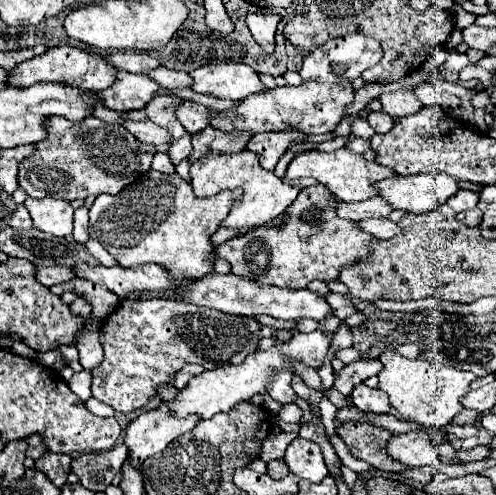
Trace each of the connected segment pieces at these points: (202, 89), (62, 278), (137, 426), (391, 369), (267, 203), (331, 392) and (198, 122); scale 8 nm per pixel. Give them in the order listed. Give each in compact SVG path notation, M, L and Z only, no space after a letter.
M241 62L207 64L191 74L191 88L199 94L209 94L223 100L245 100L251 94L265 92L257 72Z
M37 266L35 268L35 276L37 280L41 280L43 286L53 286L59 282L69 282L73 278L73 272L69 272L69 266Z
M157 408L139 414L125 430L125 446L129 450L127 462L133 468L139 468L145 458L161 452L171 440L193 430L195 424L197 420L193 420L193 416L161 416Z
M393 350L383 352L379 360L383 368L377 374L377 388L389 394L391 406L401 414L401 418L433 428L447 426L453 420L453 416L463 410L461 398L469 392L469 384L477 378L473 376L473 372L461 372L457 368L449 368L445 364L429 360L405 360Z
M237 152L237 154L217 154L205 156L205 160L197 160L191 164L191 186L195 196L213 196L213 192L227 190L227 188L241 188L243 194L231 206L229 216L221 222L221 228L245 228L245 226L259 226L265 220L273 220L291 206L291 202L301 192L299 186L289 186L273 172L265 172L259 166L257 156L251 152Z
M333 386L327 390L327 396L328 396L329 400L337 408L344 408L344 407L352 407L353 406L354 408L358 409L351 401L350 396L344 396L337 389L333 388Z
M185 100L185 102L179 104L175 114L177 114L177 120L183 124L183 128L189 134L195 134L199 128L207 128L209 126L209 112L201 104Z

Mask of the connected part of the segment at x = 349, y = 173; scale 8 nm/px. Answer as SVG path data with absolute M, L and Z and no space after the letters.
M341 148L341 150L335 150L335 152L319 152L319 150L311 150L311 152L303 152L303 154L297 154L291 164L287 166L287 172L285 172L285 178L289 180L295 180L295 178L301 178L301 176L309 176L309 178L315 178L319 184L327 186L339 200L365 200L369 196L375 196L373 192L373 184L391 176L393 170L387 168L387 166L381 166L377 162L367 162L361 154L355 154L351 152L349 148Z

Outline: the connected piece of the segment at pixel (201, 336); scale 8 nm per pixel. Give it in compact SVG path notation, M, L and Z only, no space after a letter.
M145 300L141 304L121 304L121 308L109 316L101 344L105 350L105 358L99 368L93 370L93 396L101 400L103 404L115 408L117 412L135 412L147 406L149 402L155 402L157 398L157 384L169 384L169 376L177 370L181 370L185 364L199 364L203 368L219 368L221 364L233 364L241 362L245 356L255 352L255 346L259 342L259 328L261 324L255 318L245 316L233 316L223 314L211 308L195 306L195 304L183 304L173 300Z

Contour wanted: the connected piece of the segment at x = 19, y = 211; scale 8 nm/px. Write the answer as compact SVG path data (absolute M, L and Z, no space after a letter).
M19 204L11 214L9 214L9 226L15 226L15 228L31 228L33 222L31 222L31 216L27 212L27 208L23 204Z

